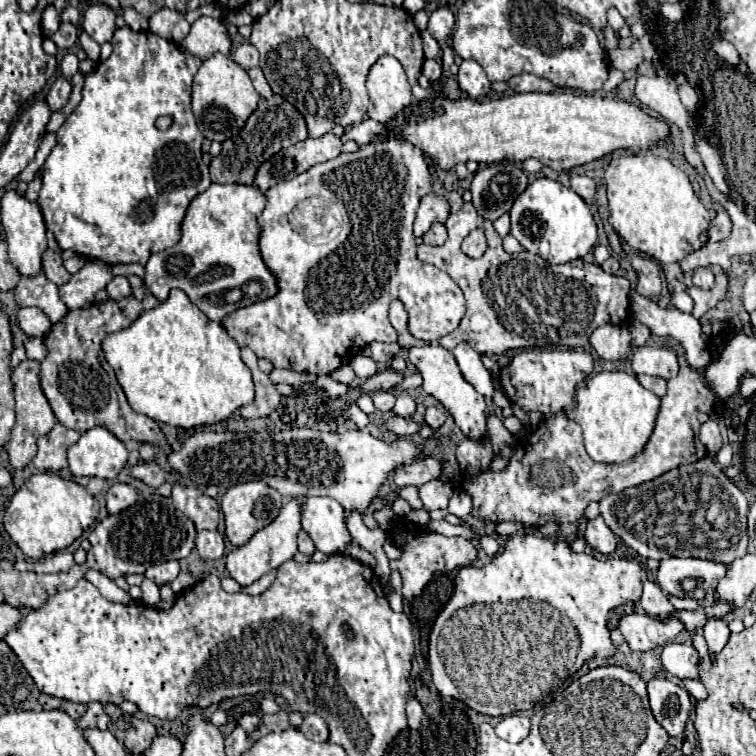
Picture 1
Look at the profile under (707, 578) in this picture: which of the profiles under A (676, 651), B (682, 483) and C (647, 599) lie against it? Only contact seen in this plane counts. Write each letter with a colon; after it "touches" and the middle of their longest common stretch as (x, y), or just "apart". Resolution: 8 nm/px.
A: apart
B: touches (694, 557)
C: touches (659, 587)

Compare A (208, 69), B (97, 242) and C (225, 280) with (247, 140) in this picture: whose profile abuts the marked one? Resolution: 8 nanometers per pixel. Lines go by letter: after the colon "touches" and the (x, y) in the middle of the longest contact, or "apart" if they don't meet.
A: touches (244, 124)
B: touches (209, 174)
C: touches (232, 183)

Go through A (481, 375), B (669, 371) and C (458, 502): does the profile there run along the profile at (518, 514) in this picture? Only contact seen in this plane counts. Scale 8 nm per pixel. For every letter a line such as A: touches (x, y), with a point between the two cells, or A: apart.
A: apart
B: touches (674, 376)
C: touches (469, 496)

